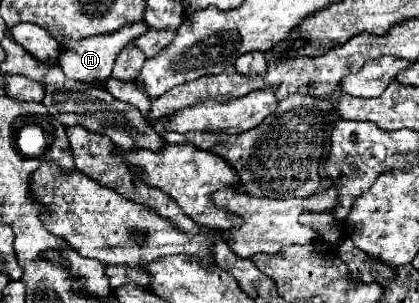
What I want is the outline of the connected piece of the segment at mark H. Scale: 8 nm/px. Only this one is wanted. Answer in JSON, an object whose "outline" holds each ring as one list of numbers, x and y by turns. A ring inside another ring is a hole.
{"outline":[[142,21,142,23,136,23,136,25,126,25,124,29,118,29,116,33,106,33,106,35,96,35,96,37,72,41,62,49,60,69,64,71,64,75,68,79,76,79,76,81,82,81,82,83,88,83,88,85,104,87,104,81,110,77,114,59,118,57,122,47,126,47,132,39,136,39,138,35,142,35,146,31,148,31,148,25]]}

